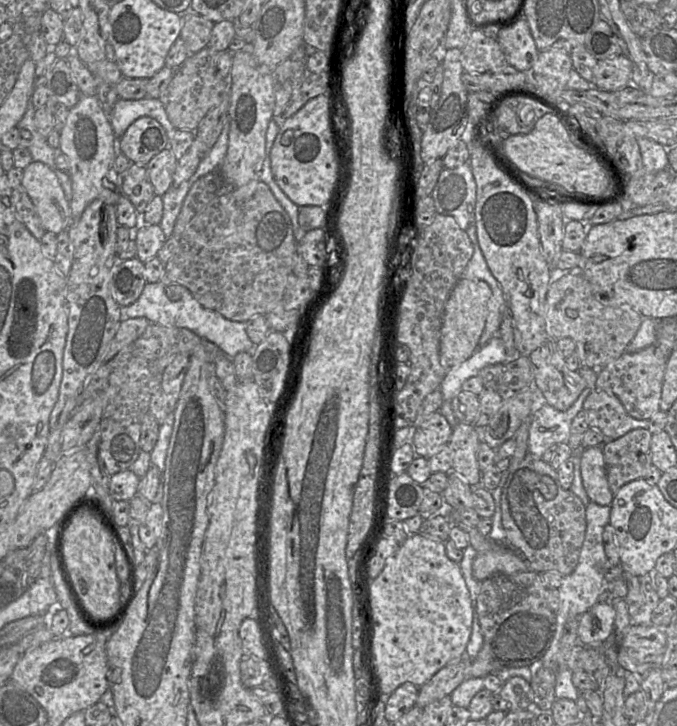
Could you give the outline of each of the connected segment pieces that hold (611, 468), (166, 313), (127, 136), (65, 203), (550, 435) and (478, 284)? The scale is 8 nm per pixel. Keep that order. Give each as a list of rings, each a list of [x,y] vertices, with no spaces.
[[[638,428],[601,446],[609,487],[613,494],[625,484],[643,479],[652,466],[652,433]]]
[[[162,282],[146,283],[140,297],[133,304],[121,307],[121,313],[122,320],[144,317],[161,325],[187,328],[215,344],[231,359],[239,352],[248,352],[251,356],[253,354],[255,345],[247,335],[245,322],[229,320],[218,312],[204,308],[186,287],[182,297],[172,301]]]
[[[140,117],[117,139],[115,153],[122,153],[132,163],[146,166],[155,155],[168,149],[169,145],[168,134],[158,121]]]
[[[32,161],[23,169],[21,186],[30,196],[47,232],[67,231],[74,223],[70,202],[54,171],[46,164]]]
[[[586,388],[566,411],[559,411],[547,403],[540,403],[529,418],[528,450],[534,457],[542,457],[560,443],[567,442],[573,418],[581,411],[590,393]]]
[[[461,278],[454,286],[445,304],[441,327],[440,361],[444,367],[450,368],[464,362],[478,349],[491,296],[490,286],[482,280]]]

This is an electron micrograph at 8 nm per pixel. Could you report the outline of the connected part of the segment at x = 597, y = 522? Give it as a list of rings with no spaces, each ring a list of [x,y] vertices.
[[[594,502],[584,504],[586,507],[587,528],[580,551],[579,562],[575,570],[563,577],[559,587],[560,605],[556,612],[556,628],[554,638],[560,638],[564,633],[566,623],[573,617],[581,616],[585,611],[599,602],[599,596],[606,589],[606,579],[601,573],[601,567],[606,563],[607,556],[603,545],[603,531],[609,524],[611,507],[598,505]]]

